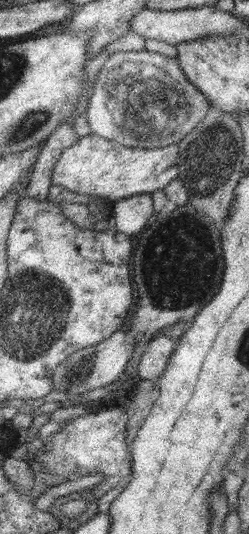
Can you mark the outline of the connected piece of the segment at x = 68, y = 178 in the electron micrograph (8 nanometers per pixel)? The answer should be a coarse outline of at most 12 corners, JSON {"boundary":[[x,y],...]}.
{"boundary":[[89,134],[51,186],[115,202],[163,190],[177,144],[129,148]]}

